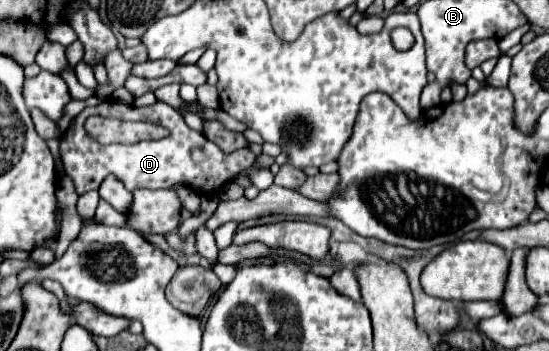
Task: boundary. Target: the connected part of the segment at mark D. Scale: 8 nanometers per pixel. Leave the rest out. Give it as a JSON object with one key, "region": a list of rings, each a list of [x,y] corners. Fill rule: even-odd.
{"region":[[[111,98],[99,106],[87,106],[75,118],[73,128],[69,128],[61,136],[59,148],[61,148],[61,156],[65,162],[65,172],[75,180],[77,194],[97,190],[101,180],[107,174],[115,174],[125,184],[127,190],[137,190],[137,188],[159,190],[159,188],[173,188],[177,184],[183,184],[197,194],[199,192],[219,194],[225,184],[229,184],[243,170],[251,168],[255,162],[255,154],[247,148],[235,150],[229,154],[219,150],[219,146],[213,144],[211,140],[207,140],[201,132],[191,130],[185,124],[185,120],[177,108],[173,108],[171,104],[161,102],[161,100],[151,106],[143,106],[143,108],[123,106]],[[89,116],[111,116],[117,120],[151,122],[151,124],[159,124],[159,126],[167,128],[169,134],[161,140],[143,140],[143,142],[135,142],[135,144],[99,144],[85,130],[85,120]]]}

